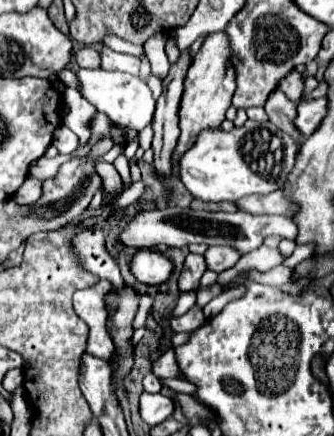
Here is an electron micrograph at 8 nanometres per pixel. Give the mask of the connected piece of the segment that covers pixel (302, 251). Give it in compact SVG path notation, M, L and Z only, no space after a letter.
M314 243L304 245L296 244L294 252L291 256L286 258L285 261L283 261L282 265L289 268L294 268L299 263L301 263L301 261L304 261L305 259L311 257L314 253L315 248L316 245Z

